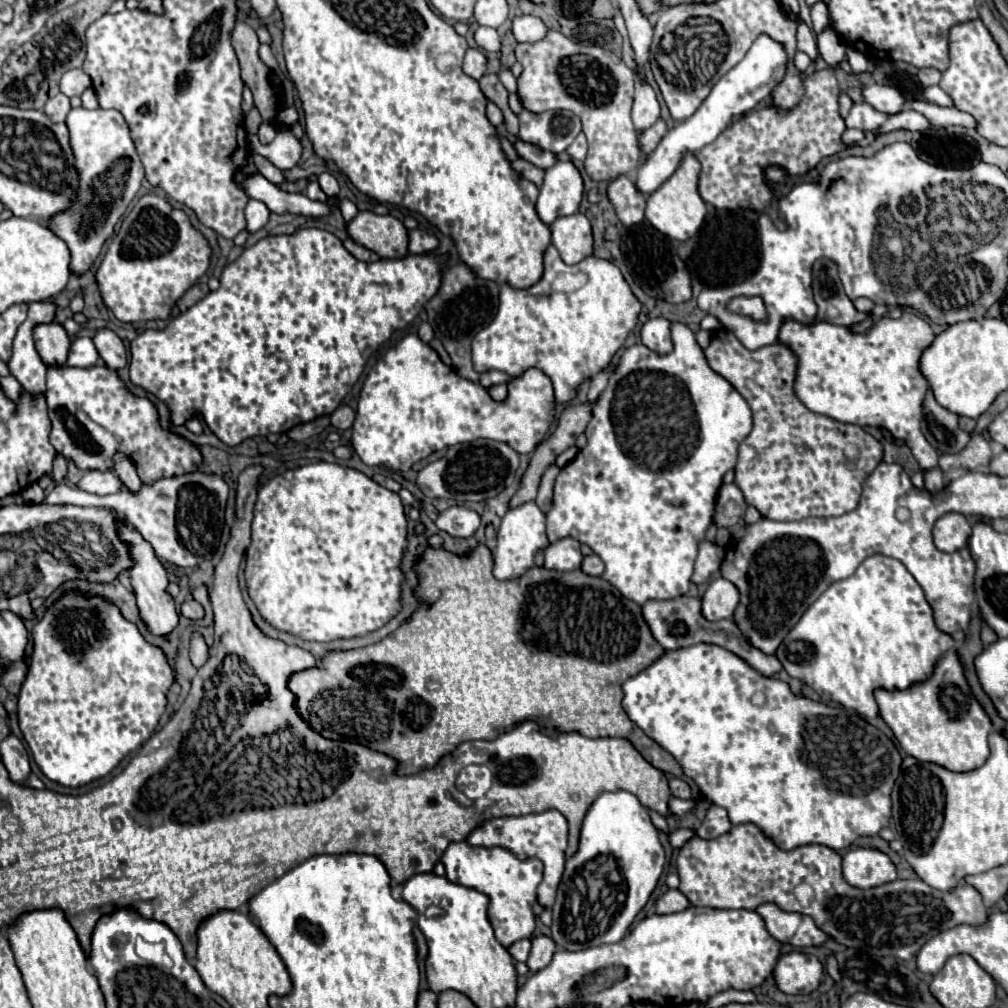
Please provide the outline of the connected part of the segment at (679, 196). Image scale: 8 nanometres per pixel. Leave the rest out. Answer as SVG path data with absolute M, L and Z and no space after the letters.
M687 153L679 165L679 169L655 191L647 197L647 211L645 217L649 219L649 223L661 231L663 235L667 235L669 239L677 239L677 241L687 241L689 237L693 237L699 227L705 221L707 215L707 207L705 201L699 197L697 191L697 181L699 181L699 173L701 173L701 165L695 159L695 155Z

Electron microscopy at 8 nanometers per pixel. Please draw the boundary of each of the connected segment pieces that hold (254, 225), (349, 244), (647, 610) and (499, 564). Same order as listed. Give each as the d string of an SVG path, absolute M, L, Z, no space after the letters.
M249 199L247 207L245 207L245 219L247 219L247 227L245 227L245 229L247 229L249 233L259 231L259 229L267 223L269 215L271 215L271 211L267 209L267 205L263 205L261 201Z
M345 239L345 241L343 241L343 247L345 247L355 259L359 259L359 261L373 261L373 257L375 257L373 251L369 251L369 249L353 243L351 239Z
M677 597L677 599L663 599L663 601L647 601L643 605L643 617L647 621L647 625L651 627L653 637L665 647L665 649L683 649L695 643L713 643L719 645L731 653L735 653L737 657L741 657L743 661L747 661L747 665L751 665L757 673L761 673L763 677L773 677L775 673L779 673L783 669L783 665L777 661L775 655L767 655L767 653L759 653L759 649L755 649L747 637L743 637L735 625L735 621L731 619L723 619L723 621L707 621L701 615L701 601L695 597Z
M529 501L515 509L509 509L507 515L503 517L499 533L497 533L497 549L493 553L493 559L495 559L493 575L503 581L521 577L527 569L531 569L535 565L535 555L541 549L545 549L547 545L549 545L549 541L545 535L545 515L537 507L537 503Z

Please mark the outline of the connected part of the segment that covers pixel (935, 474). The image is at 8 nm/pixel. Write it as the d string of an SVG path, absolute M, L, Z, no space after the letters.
M941 469L925 471L925 489L929 493L939 493L939 491L943 491L943 487L945 487L945 477L943 477Z

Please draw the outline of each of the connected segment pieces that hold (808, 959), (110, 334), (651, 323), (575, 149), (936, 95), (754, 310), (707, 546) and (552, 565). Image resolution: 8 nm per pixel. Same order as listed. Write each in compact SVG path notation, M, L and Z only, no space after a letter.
M801 951L781 955L773 969L777 989L789 995L815 991L821 983L821 977L823 977L821 961L815 955L807 955Z
M107 327L99 329L93 337L93 343L109 369L121 369L127 365L127 349L115 331Z
M665 317L649 319L641 327L641 341L643 341L643 345L647 345L651 351L657 351L661 355L671 353L673 341L671 341L669 327L671 327L671 321L667 321Z
M579 133L575 137L575 141L569 145L567 155L573 157L573 159L585 159L585 155L587 155L587 139L585 139L583 133Z
M937 85L927 87L927 89L923 91L923 95L925 95L925 99L931 101L931 103L937 103L937 105L941 105L941 107L953 107L951 97L947 97L947 93L943 93L943 89L937 87Z
M737 297L729 303L729 309L741 315L747 315L755 321L765 321L765 307L759 297Z
M701 541L699 545L699 555L695 559L695 573L691 577L693 583L705 583L711 575L715 575L721 567L721 561L725 557L725 551L717 547L711 541Z
M567 537L559 539L557 543L551 543L545 549L545 567L555 571L575 571L581 567L583 553L579 549L579 541Z

